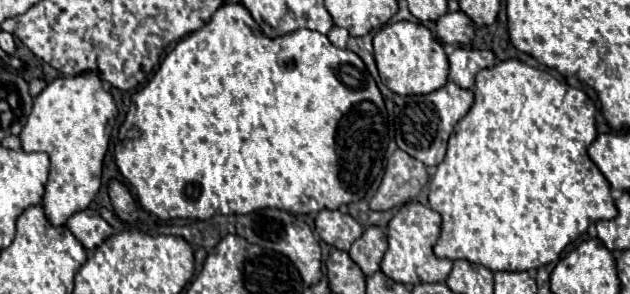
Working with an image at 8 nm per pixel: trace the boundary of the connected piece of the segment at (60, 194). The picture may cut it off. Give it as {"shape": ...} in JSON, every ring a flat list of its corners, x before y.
{"shape":[[96,72,74,78,56,78,36,96,32,114,20,132,20,144,24,152,46,152,50,158,42,206,52,226,64,226,70,216,86,210,98,194,102,162,116,116,118,110,112,94,102,88]]}

